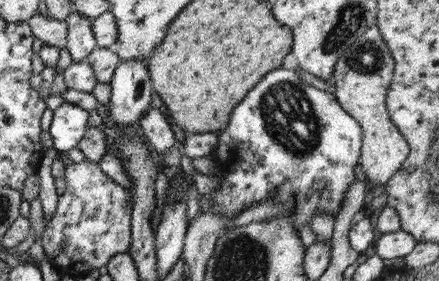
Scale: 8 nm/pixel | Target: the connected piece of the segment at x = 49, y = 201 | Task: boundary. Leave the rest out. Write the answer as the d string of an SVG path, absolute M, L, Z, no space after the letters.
M55 148L44 149L41 155L36 175L39 179L39 191L37 198L41 203L42 217L43 217L43 229L47 225L47 221L51 219L57 206L58 195L55 193L53 177L50 174L50 166L52 160L56 158L58 151Z

